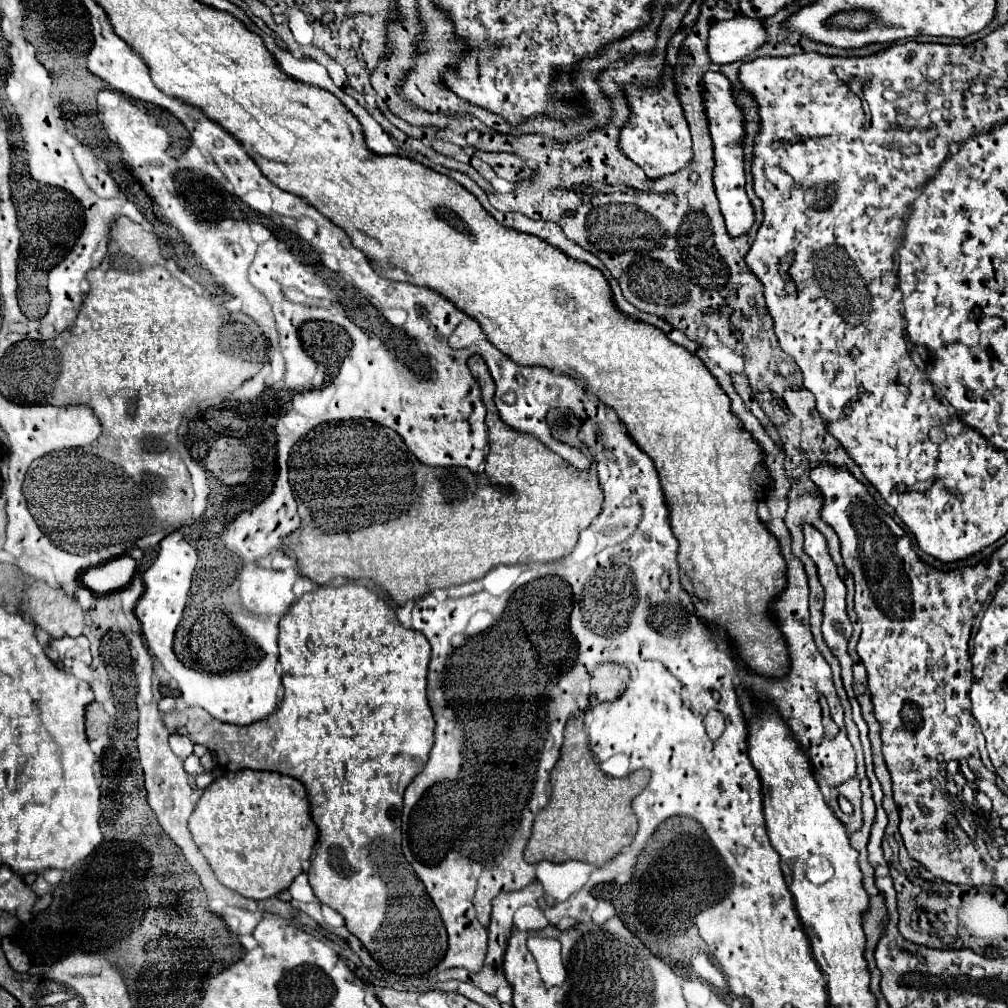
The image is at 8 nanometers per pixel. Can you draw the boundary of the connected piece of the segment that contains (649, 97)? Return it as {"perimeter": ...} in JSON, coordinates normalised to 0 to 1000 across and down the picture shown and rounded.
{"perimeter":[[[661,63],[657,88],[643,88],[643,86],[629,86],[629,84],[621,86],[621,96],[627,106],[627,114],[623,124],[615,130],[615,148],[631,164],[635,164],[645,178],[667,174],[679,168],[683,160],[687,160],[687,138],[683,130],[683,120],[679,116],[665,68],[667,63]]]}

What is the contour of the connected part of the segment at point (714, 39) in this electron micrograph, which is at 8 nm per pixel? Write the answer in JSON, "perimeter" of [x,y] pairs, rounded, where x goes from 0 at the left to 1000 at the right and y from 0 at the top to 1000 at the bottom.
{"perimeter":[[[728,17],[708,23],[702,39],[702,55],[706,63],[718,64],[734,61],[748,53],[762,39],[762,31],[756,19]]]}

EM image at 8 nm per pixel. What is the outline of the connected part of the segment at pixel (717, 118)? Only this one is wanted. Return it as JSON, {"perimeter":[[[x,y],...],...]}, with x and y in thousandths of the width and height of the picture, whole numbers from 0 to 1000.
{"perimeter":[[[702,70],[698,74],[700,82],[700,114],[704,120],[704,134],[708,142],[708,186],[710,195],[714,199],[714,209],[720,219],[720,227],[724,235],[736,235],[748,223],[748,205],[740,193],[740,174],[738,174],[738,108],[732,104],[728,94],[728,84],[714,70]]]}

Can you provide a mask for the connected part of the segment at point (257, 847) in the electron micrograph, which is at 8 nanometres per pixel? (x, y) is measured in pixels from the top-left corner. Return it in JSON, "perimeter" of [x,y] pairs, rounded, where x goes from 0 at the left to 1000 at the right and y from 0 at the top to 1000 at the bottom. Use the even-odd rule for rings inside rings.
{"perimeter":[[[238,763],[212,773],[202,783],[187,820],[214,870],[230,884],[250,892],[266,892],[286,882],[315,834],[302,779],[270,765]]]}

